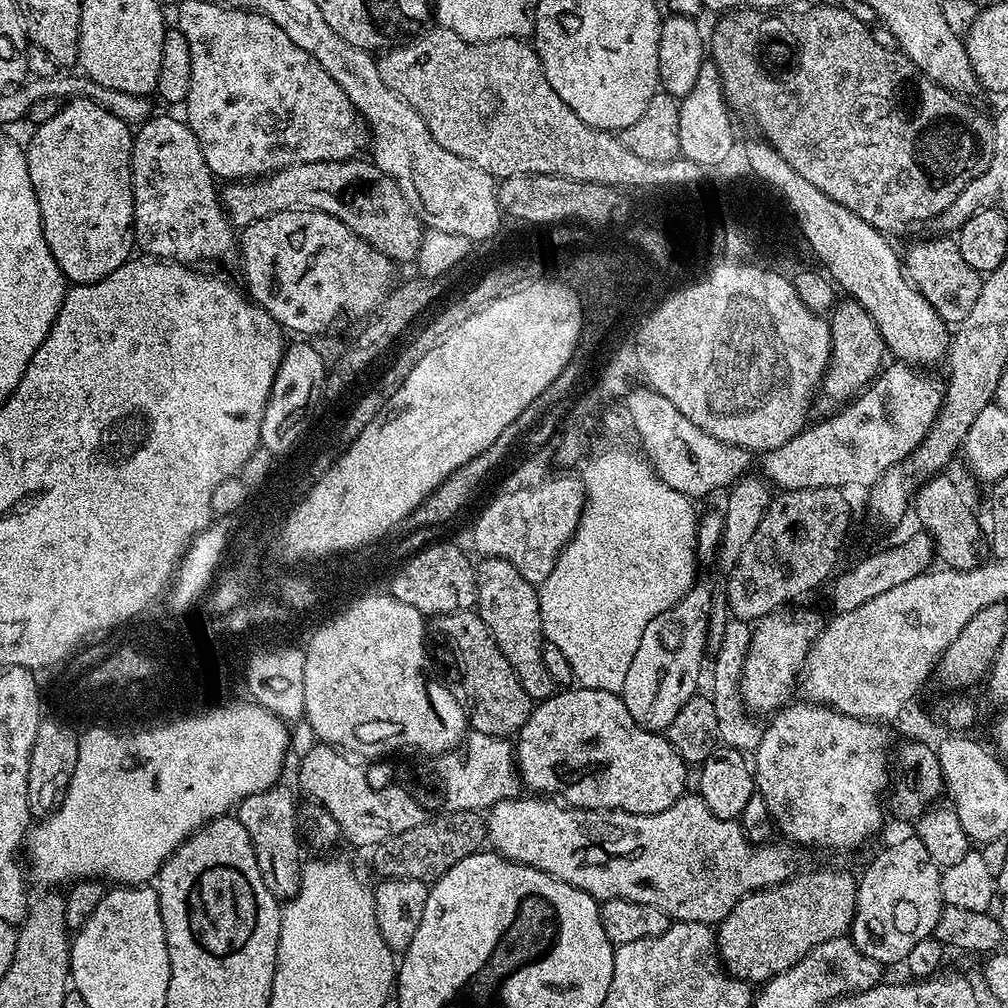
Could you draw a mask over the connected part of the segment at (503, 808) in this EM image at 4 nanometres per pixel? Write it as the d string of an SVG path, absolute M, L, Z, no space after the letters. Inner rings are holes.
M536 794L525 795L525 800L513 798L510 800L500 800L494 807L487 809L486 823L488 826L487 843L491 851L503 856L505 860L512 860L515 864L525 864L531 868L542 870L578 890L588 892L597 902L622 898L623 900L633 900L639 904L649 904L658 906L663 912L667 912L675 917L676 920L686 922L698 922L699 924L719 925L720 921L726 919L730 910L743 896L756 892L759 888L772 888L775 884L780 884L793 875L794 867L788 861L788 856L776 844L764 844L761 848L755 848L748 841L748 836L739 828L736 820L723 820L718 818L706 806L706 802L698 794L685 794L677 800L673 808L667 808L665 812L659 812L653 816L646 814L634 814L633 812L620 812L617 808L574 808L565 806L556 798L541 798Z

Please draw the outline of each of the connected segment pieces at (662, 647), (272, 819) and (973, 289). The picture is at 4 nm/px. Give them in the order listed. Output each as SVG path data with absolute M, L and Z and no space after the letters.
M697 582L677 604L658 614L658 618L642 630L642 642L638 642L630 670L626 670L622 695L630 718L643 728L663 733L692 696L697 695L696 683L704 668L704 647L710 644L709 613L713 605L711 586Z
M277 782L272 788L250 794L250 798L243 800L234 812L236 819L246 826L246 834L250 834L254 858L258 858L258 870L262 870L266 890L270 890L270 894L281 902L293 900L300 889L302 832L296 826L297 811L298 800L292 797L284 782Z
M944 234L938 236L940 237L937 240L920 240L917 244L910 245L908 253L906 251L903 253L902 263L905 273L913 286L938 310L938 314L947 324L955 326L962 322L962 318L966 318L966 314L970 314L974 302L978 302L978 294L982 290L984 282L981 273L976 272L974 266L970 266L970 262L966 262L966 258L962 258L962 250L958 250L955 239Z

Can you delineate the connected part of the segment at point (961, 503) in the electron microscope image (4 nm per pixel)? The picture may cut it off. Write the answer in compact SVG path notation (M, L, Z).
M948 474L931 476L917 488L914 497L914 516L920 519L919 527L932 538L934 552L945 565L958 570L970 570L985 563L990 556L990 540L980 529L980 520L972 513L966 497Z

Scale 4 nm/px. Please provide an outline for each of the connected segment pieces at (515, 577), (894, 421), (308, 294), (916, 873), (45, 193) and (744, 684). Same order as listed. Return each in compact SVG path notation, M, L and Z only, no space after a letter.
M489 556L481 559L476 569L476 606L482 622L494 634L498 650L510 662L514 674L522 682L522 690L533 702L547 700L557 691L558 681L546 670L544 661L545 638L540 617L540 593L537 585L526 582L510 562Z
M892 362L890 366L888 364L863 392L837 411L841 411L837 416L832 416L821 424L813 423L782 446L763 453L763 479L771 482L777 489L790 492L807 488L871 489L882 478L882 474L890 470L890 466L902 462L919 444L924 443L926 434L940 416L940 408L944 405L945 381L935 380L924 372L927 371L917 370L913 365L903 362Z
M279 212L247 224L238 236L238 256L244 259L246 292L274 318L281 329L316 338L319 330L341 310L359 315L366 312L387 288L387 260L364 247L351 233L340 227L338 218L325 212Z
M909 834L905 840L884 848L868 864L864 873L859 873L856 890L856 917L852 920L850 939L865 952L880 961L881 965L896 964L907 961L910 950L918 946L918 942L929 939L935 933L940 912L945 908L944 895L939 864L930 858L930 850L921 842L919 836Z
M72 98L60 107L58 114L54 114L54 118L50 118L50 122L35 125L33 132L36 133L33 134L32 141L26 144L26 155L28 157L28 169L30 170L30 182L34 186L34 194L38 198L38 206L42 214L42 230L46 238L46 246L50 250L54 262L58 262L65 281L71 282L73 285L97 284L98 281L114 274L114 270L118 270L118 266L127 262L134 252L134 225L132 222L134 218L134 202L132 201L133 129L126 122L122 122L120 118L114 118L114 114L110 110L98 106L92 100Z
M781 610L778 612L771 612L770 615L762 617L761 620L755 621L752 629L752 641L749 644L749 650L744 660L744 669L741 672L740 680L740 692L741 698L744 700L744 706L746 709L751 710L753 713L756 712L768 712L767 714L775 714L780 711L781 708L785 707L793 699L792 691L797 691L798 681L801 679L802 673L808 662L808 655L812 649L812 644L815 643L817 638L820 636L822 631L822 620L820 624L820 616L816 612L788 612L792 610Z

